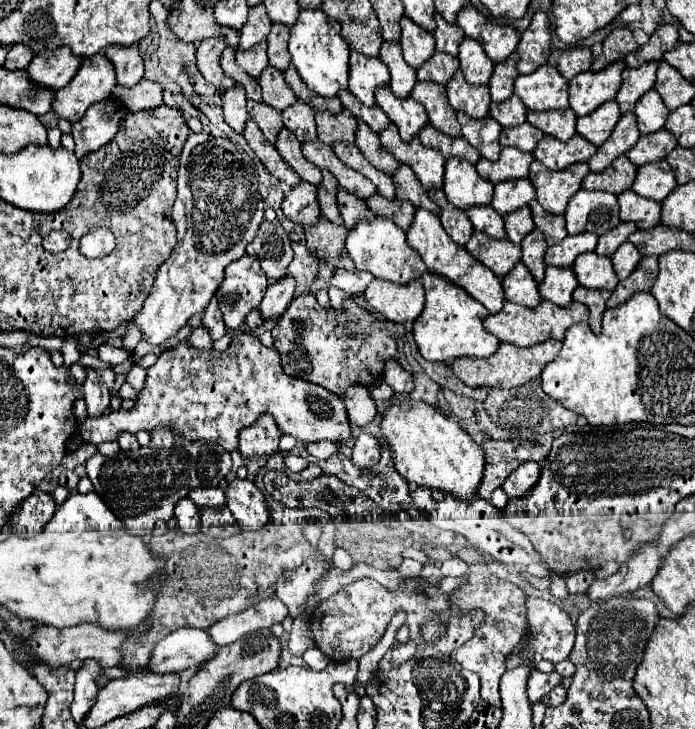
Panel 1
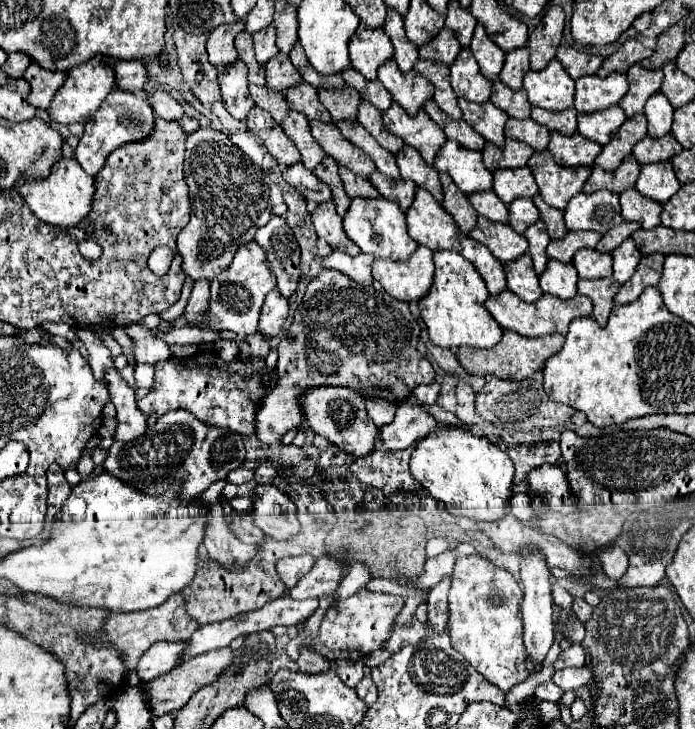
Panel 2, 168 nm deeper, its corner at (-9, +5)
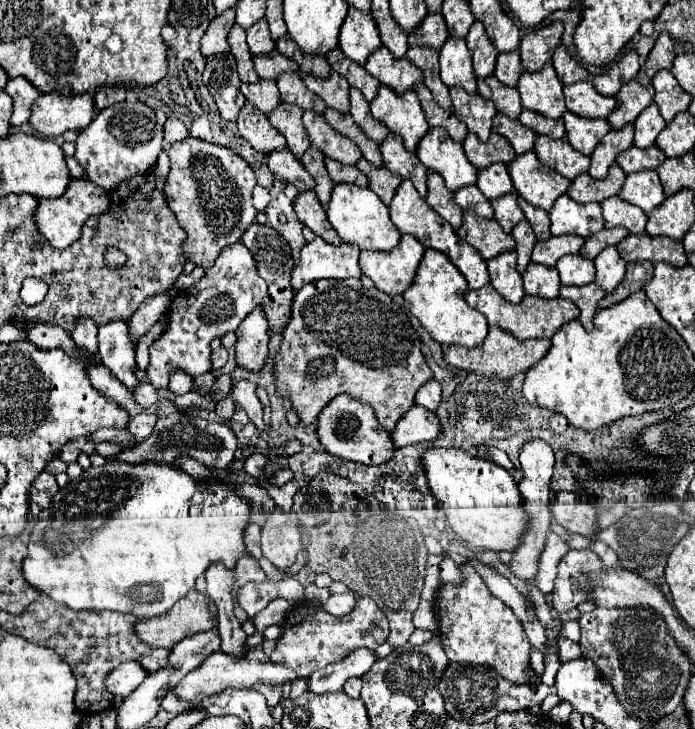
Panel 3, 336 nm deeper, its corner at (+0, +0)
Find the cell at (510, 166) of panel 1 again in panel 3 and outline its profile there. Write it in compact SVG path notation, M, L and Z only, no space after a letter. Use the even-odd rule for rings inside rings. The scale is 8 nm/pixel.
M468 133L466 141L462 145L464 145L468 161L476 169L484 169L484 167L488 167L492 163L506 163L508 165L516 157L510 143L498 133L492 133L486 143L482 143L474 133Z

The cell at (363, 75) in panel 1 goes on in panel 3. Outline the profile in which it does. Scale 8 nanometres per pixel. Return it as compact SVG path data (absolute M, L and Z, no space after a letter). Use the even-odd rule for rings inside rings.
M354 7L348 9L348 15L344 19L344 25L340 29L340 49L342 53L358 63L366 65L366 59L382 47L376 23L372 15L366 15Z

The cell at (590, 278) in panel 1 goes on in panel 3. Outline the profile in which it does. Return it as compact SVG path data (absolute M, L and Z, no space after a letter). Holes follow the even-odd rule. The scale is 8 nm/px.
M566 255L556 263L556 269L560 273L562 285L588 285L596 277L594 261L582 257L582 255Z

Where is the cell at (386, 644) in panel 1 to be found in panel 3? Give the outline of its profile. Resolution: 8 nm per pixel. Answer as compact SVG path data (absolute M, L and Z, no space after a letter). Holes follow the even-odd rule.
M274 599L272 603L268 603L268 607L264 611L260 611L252 621L256 625L258 631L264 631L268 625L272 623L284 623L288 611L292 609L292 605L284 599Z

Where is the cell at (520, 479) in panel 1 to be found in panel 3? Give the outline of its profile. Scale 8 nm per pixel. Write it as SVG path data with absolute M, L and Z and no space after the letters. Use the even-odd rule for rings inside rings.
M570 491L554 493L550 513L566 531L580 535L594 535L598 531L594 507L588 501L580 499L576 493Z

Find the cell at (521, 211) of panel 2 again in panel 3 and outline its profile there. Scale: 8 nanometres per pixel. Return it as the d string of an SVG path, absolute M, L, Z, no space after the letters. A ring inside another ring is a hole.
M508 193L508 195L492 201L492 207L496 211L496 221L508 233L512 233L514 225L520 223L520 219L524 219L524 213L520 211L516 199L518 199L518 193Z

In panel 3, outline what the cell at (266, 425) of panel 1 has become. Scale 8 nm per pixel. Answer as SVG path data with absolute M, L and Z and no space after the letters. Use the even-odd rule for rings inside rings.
M322 279L304 285L292 303L288 327L282 331L282 343L274 357L274 387L276 395L294 409L306 425L314 423L322 407L336 395L352 395L360 403L368 403L376 419L386 431L392 431L396 421L414 405L414 395L432 371L420 351L420 337L410 323L410 315L394 303L394 299L378 289L364 289L360 279Z

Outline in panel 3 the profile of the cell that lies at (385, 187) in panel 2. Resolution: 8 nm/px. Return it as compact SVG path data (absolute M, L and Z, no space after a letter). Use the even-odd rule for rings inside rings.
M360 159L360 161L356 163L356 167L368 177L370 189L384 201L384 205L388 205L388 203L392 201L392 195L396 193L398 185L402 183L400 175L390 173L390 171L384 169L384 167L380 167L380 169L378 169L378 167L372 167L366 159Z

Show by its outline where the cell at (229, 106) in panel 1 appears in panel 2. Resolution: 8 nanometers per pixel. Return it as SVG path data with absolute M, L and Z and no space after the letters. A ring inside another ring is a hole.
M239 58L223 68L219 86L223 88L223 104L229 114L237 120L245 120L247 112L253 108L253 100L247 90L247 66Z

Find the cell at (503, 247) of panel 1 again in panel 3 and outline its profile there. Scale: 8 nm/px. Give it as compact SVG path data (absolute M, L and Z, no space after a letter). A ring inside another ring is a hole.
M464 211L464 223L456 233L460 239L470 243L486 261L516 247L512 235L504 233L496 219L482 219L472 211Z

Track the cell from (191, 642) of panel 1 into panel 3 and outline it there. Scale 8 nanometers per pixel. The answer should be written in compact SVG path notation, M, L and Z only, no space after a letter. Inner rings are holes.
M128 661L118 665L106 679L106 687L108 691L112 691L114 695L120 697L128 697L128 693L132 693L144 679L148 677L148 671L144 671L138 663Z

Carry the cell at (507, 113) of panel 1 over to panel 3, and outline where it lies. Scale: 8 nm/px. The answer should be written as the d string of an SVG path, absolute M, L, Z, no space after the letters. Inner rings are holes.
M490 75L486 79L486 83L492 89L492 103L498 109L498 113L504 113L510 119L518 119L518 115L522 113L522 105L520 105L520 95L516 89L502 85L494 75Z

